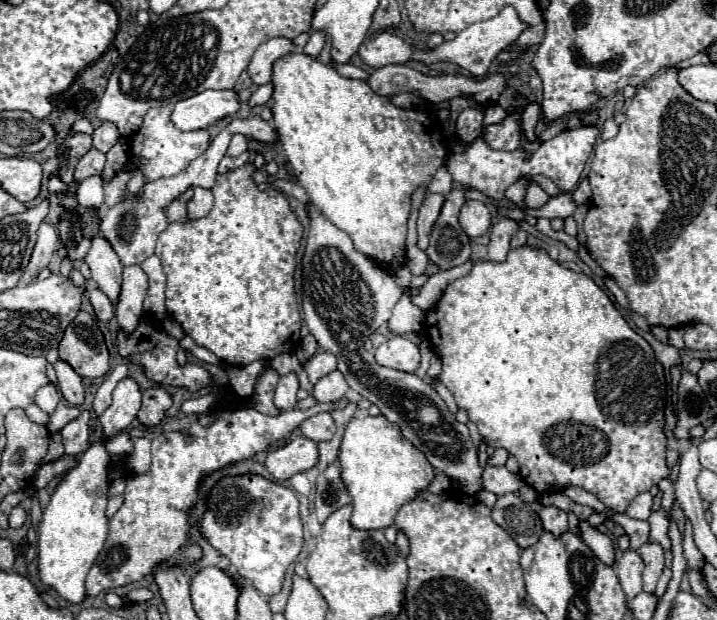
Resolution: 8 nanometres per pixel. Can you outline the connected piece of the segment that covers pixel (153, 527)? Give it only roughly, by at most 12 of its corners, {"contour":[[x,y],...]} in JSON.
{"contour":[[337,405],[221,409],[207,437],[163,433],[85,581],[143,579],[185,545],[197,483]]}

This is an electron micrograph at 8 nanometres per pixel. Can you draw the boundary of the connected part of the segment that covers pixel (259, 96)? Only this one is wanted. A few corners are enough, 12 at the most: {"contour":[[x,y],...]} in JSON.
{"contour":[[271,83],[261,85],[251,97],[249,107],[265,105],[273,93]]}

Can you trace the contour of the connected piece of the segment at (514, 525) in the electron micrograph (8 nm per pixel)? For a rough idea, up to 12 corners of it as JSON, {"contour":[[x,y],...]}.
{"contour":[[519,493],[497,497],[493,521],[519,547],[543,535],[537,511]]}

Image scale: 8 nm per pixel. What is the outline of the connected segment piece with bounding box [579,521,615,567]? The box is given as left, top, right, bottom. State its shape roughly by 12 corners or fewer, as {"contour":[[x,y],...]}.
{"contour":[[579,521],[579,537],[605,563],[615,563],[611,537]]}

